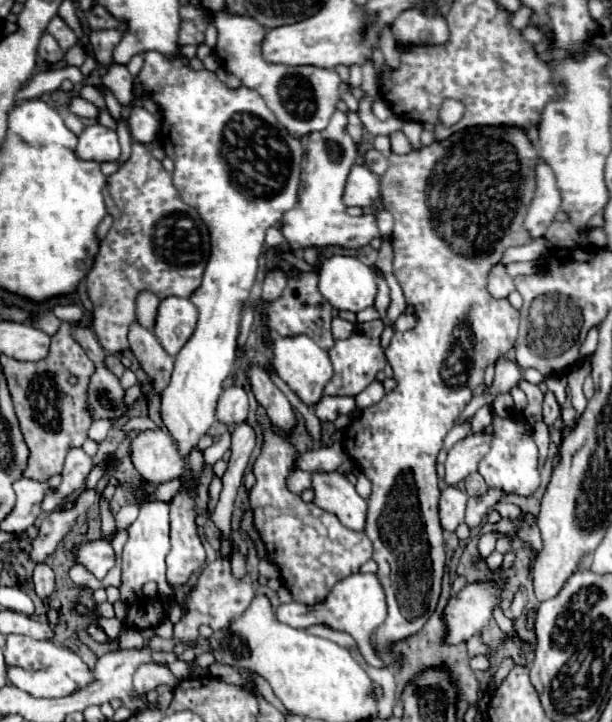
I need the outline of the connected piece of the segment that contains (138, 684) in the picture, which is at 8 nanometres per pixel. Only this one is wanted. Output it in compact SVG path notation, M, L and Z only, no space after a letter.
M153 663L141 665L133 677L133 693L137 693L137 697L143 697L147 691L155 689L161 683L175 687L179 683L179 679L167 667L153 665Z

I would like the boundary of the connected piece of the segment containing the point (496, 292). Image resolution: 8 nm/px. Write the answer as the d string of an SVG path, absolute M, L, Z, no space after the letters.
M495 265L493 271L489 273L489 293L493 297L501 299L501 297L507 297L513 289L515 289L513 279L505 273L505 267L503 265Z

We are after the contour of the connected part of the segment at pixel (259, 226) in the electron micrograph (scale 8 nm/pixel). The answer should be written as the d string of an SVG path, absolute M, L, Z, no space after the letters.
M147 51L145 65L137 75L137 95L151 97L163 109L159 141L163 143L167 157L175 163L173 183L181 193L181 199L199 211L211 235L211 257L203 273L203 283L189 297L199 309L199 323L193 337L175 357L171 383L161 395L163 425L173 437L179 455L187 457L215 421L215 407L223 391L223 381L231 375L237 357L241 305L249 299L257 275L257 259L265 245L265 233L297 203L303 145L289 135L255 89L245 85L231 89L223 85L213 71L193 71L179 57Z

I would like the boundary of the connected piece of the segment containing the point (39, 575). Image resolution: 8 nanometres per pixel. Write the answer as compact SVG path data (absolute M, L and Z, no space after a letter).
M39 563L35 565L35 571L33 571L33 583L35 583L35 591L41 599L49 597L55 589L55 575L51 571L49 565L45 563Z

